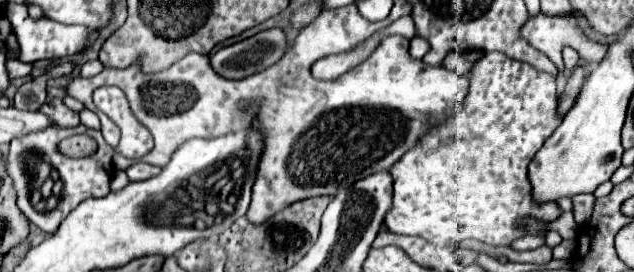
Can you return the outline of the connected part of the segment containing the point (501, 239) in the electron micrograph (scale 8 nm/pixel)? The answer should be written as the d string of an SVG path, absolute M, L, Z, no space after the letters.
M489 52L485 54L481 60L477 60L471 68L471 72L467 74L471 86L469 86L469 94L463 102L463 108L447 118L443 124L437 124L435 128L431 128L431 132L427 132L427 136L423 136L423 142L419 142L415 148L407 150L389 170L391 178L393 178L393 204L391 204L391 212L385 216L385 226L395 232L395 234L407 234L407 236L421 236L425 240L431 240L431 244L437 246L457 246L463 240L479 240L483 244L489 246L511 246L513 240L525 236L525 228L521 224L517 224L517 220L523 218L535 218L541 222L553 222L555 218L561 216L559 208L551 208L553 204L535 204L531 200L531 182L527 180L527 166L531 162L531 158L535 156L535 152L543 146L543 142L553 134L553 130L561 124L561 118L557 116L555 108L557 108L557 92L555 92L555 76L547 76L547 72L539 72L537 68L531 68L531 64L523 64L519 60L511 60L507 56L503 56L501 52Z

